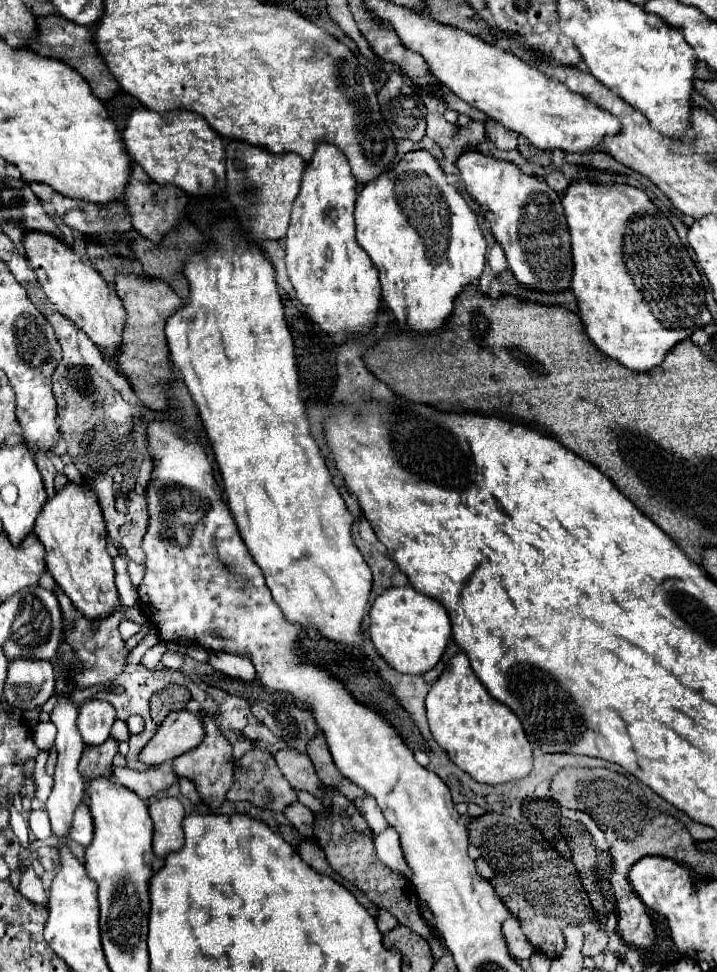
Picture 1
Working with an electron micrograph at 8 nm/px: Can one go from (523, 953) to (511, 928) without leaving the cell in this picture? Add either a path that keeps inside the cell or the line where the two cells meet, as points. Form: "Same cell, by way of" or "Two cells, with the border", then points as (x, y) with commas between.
Same cell, by way of (516, 947)

